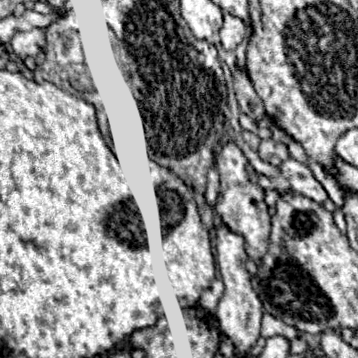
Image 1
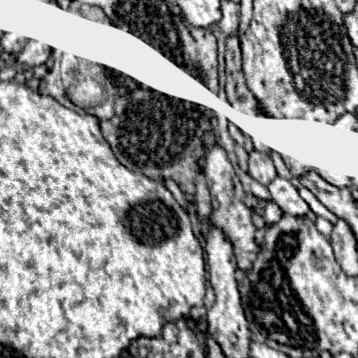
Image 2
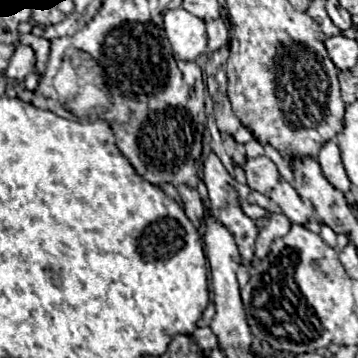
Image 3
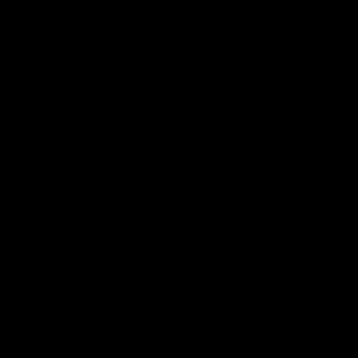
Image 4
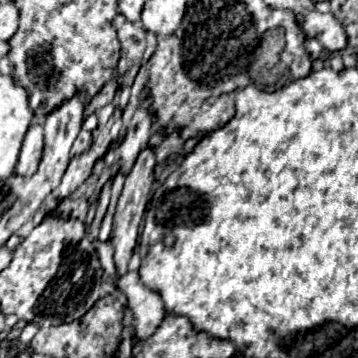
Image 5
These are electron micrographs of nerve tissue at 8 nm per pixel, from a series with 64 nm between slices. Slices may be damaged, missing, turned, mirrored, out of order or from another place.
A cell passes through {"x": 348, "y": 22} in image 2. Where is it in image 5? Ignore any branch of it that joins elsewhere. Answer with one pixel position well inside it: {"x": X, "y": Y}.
{"x": 0, "y": 21}

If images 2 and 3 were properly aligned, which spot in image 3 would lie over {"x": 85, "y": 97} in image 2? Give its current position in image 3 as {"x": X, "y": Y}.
{"x": 87, "y": 105}

